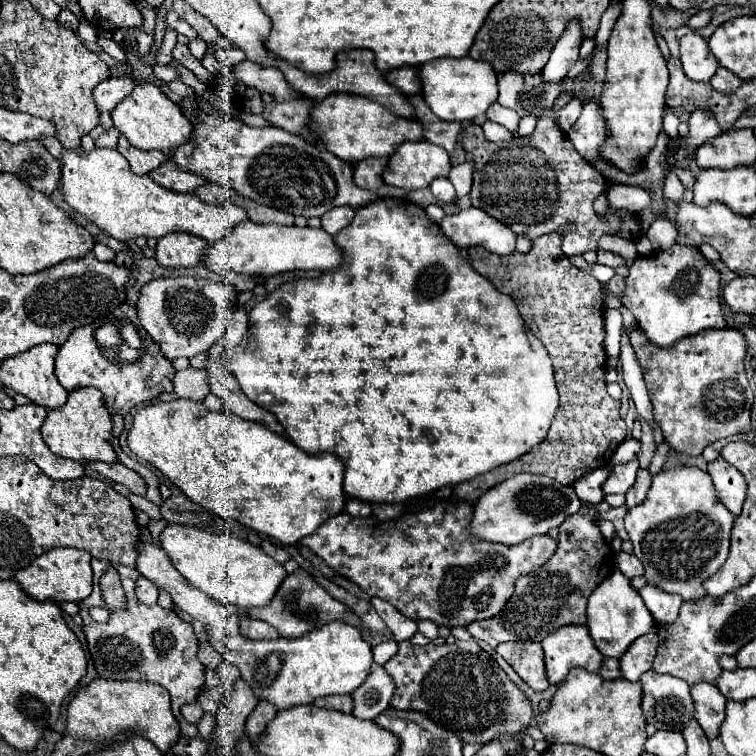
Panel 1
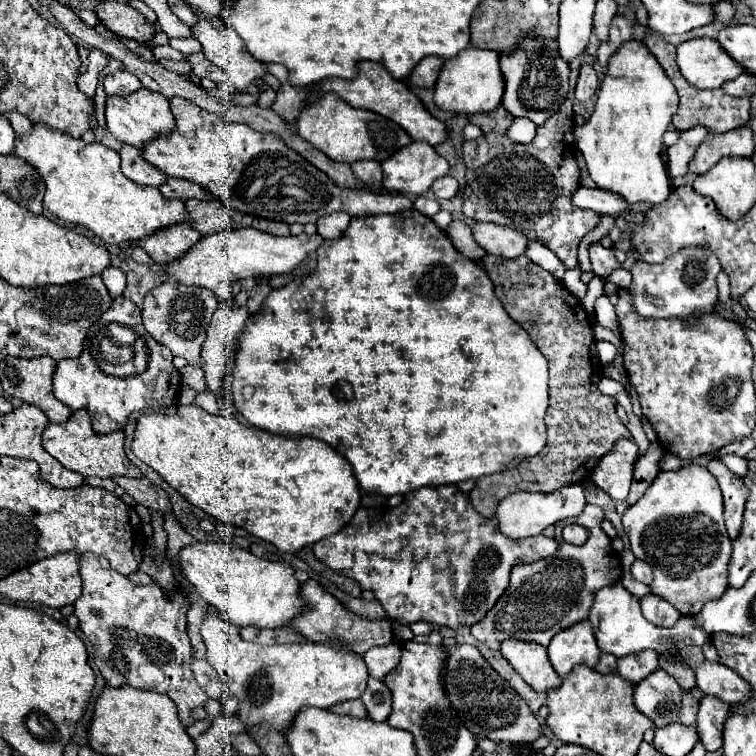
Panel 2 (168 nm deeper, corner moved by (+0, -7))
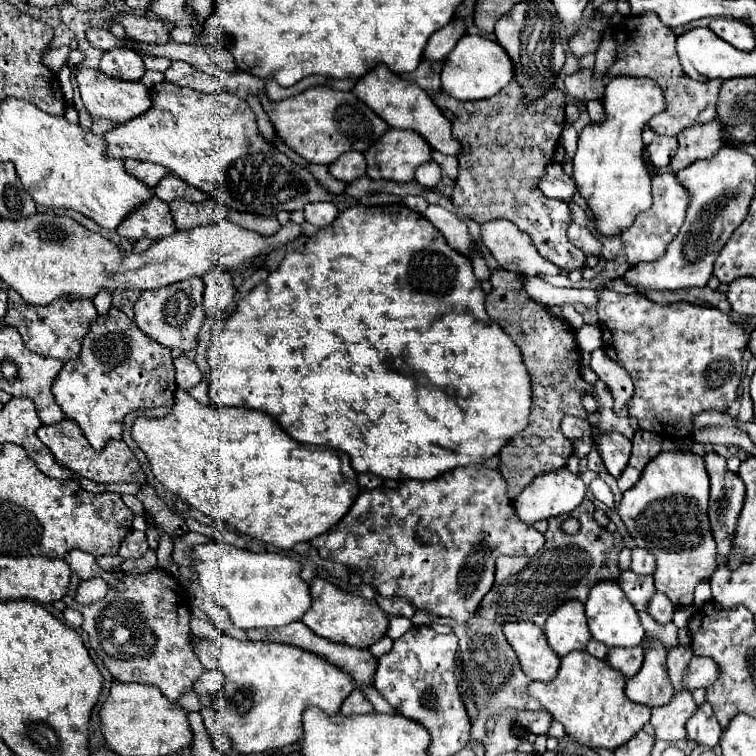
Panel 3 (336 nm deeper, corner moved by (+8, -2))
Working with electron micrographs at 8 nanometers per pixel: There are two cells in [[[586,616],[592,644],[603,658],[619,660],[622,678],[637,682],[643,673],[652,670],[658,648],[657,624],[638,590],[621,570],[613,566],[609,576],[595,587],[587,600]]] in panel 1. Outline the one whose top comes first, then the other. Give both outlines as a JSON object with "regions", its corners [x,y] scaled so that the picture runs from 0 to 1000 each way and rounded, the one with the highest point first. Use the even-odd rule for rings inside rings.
{"regions":[[[[811,749],[806,762],[787,776],[778,790],[775,802],[775,828],[794,868],[817,873],[844,843],[868,836],[869,825],[844,780],[835,774],[835,767],[825,763],[821,754]]],[[[868,836],[844,843],[817,873],[823,897],[833,902],[848,899],[851,890],[862,886],[870,857]]]]}

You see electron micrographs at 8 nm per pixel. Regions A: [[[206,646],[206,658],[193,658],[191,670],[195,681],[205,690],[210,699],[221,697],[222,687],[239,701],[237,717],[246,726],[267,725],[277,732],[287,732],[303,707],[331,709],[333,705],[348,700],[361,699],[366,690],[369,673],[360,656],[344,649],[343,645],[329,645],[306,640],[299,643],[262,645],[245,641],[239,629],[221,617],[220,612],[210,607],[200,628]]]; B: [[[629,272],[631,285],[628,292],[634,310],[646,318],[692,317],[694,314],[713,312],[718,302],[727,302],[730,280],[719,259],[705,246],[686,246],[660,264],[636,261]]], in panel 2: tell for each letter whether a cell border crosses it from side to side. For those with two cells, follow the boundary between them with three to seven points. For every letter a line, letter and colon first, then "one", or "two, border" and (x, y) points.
A: two, border (206, 658), (214, 672), (222, 686)
B: two, border (721, 272), (715, 278), (718, 301)

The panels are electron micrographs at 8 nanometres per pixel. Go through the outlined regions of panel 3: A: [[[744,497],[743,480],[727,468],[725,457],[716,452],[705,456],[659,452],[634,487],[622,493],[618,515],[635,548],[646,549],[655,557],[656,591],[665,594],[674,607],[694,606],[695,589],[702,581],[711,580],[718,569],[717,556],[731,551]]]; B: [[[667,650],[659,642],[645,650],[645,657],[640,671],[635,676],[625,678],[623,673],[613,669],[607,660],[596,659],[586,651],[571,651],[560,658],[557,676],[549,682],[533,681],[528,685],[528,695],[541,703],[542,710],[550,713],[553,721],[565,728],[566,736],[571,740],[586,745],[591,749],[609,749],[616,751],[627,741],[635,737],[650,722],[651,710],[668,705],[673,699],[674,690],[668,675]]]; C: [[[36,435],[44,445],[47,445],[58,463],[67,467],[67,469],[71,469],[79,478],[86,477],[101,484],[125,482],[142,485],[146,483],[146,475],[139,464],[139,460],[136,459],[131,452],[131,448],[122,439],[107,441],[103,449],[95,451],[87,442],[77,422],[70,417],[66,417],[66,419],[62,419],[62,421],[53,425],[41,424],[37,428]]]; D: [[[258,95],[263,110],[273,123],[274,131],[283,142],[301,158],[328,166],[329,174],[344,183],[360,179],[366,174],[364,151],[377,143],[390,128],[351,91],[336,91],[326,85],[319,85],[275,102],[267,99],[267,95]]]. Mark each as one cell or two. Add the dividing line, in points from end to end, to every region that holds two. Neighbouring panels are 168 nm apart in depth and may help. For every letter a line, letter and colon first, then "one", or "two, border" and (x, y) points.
A: two, border (703, 456), (709, 480), (707, 518), (718, 554)
B: two, border (626, 678), (624, 687), (626, 695), (631, 700), (639, 704), (645, 704), (652, 709)
C: one
D: two, border (362, 153), (358, 150), (348, 150), (327, 165)

